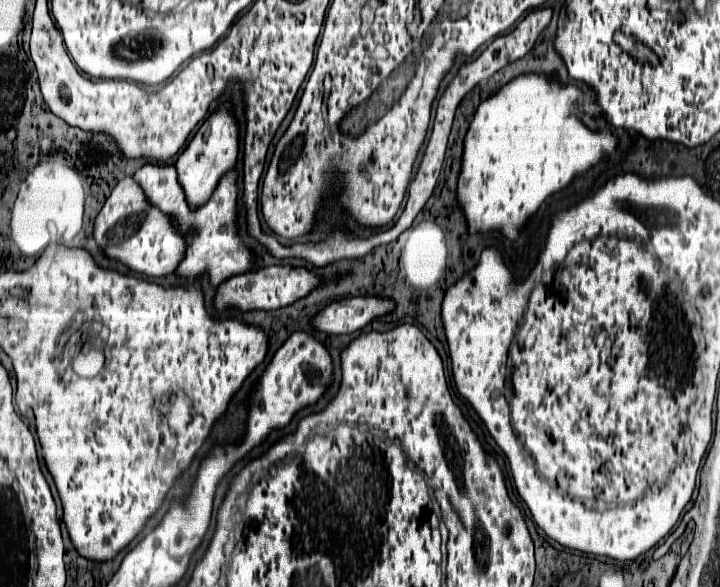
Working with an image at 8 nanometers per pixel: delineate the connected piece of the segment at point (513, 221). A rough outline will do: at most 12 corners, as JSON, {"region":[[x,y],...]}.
{"region":[[520,75],[469,125],[469,231],[517,239],[617,139],[579,89]]}

